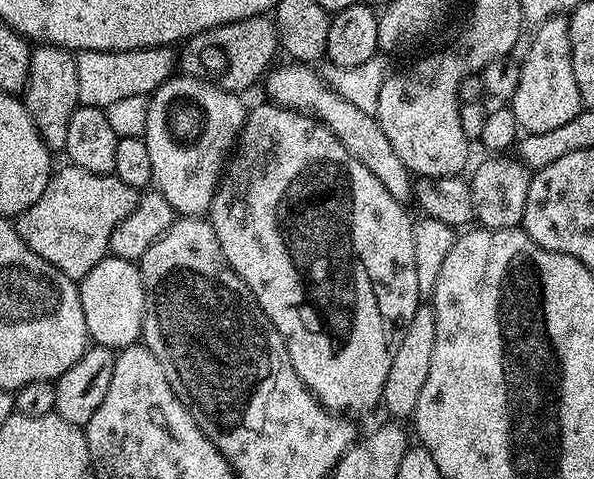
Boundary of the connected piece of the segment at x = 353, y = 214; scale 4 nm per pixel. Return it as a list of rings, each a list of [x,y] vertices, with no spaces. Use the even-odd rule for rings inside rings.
[[[269,100],[263,102],[263,106],[258,106],[255,110],[253,107],[246,115],[242,133],[238,136],[232,157],[214,192],[208,221],[216,232],[216,240],[220,240],[226,262],[240,276],[240,280],[248,284],[260,308],[264,308],[268,320],[272,320],[280,336],[284,336],[286,351],[303,384],[327,410],[342,416],[362,414],[381,403],[384,380],[388,380],[392,360],[400,349],[400,340],[404,340],[404,332],[420,305],[416,278],[415,223],[410,220],[407,207],[397,202],[392,192],[388,192],[388,188],[384,188],[384,184],[380,184],[380,180],[376,180],[376,176],[372,176],[372,172],[368,172],[368,168],[364,168],[364,164],[360,164],[360,160],[356,160],[356,156],[352,156],[352,152],[344,148],[342,141],[314,115],[301,110],[290,110],[287,106],[277,105]]]

